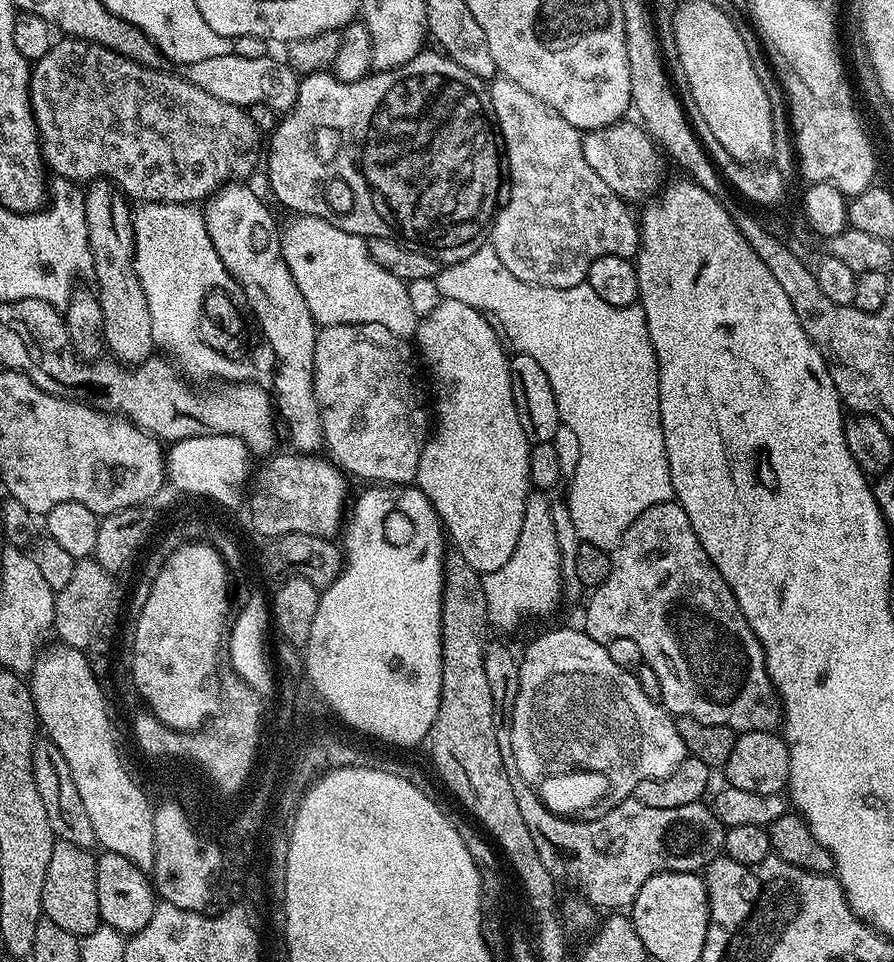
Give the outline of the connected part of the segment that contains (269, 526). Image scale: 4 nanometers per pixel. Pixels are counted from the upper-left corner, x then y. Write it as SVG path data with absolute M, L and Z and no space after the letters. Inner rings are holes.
M289 453L273 455L270 458L273 459L255 475L248 496L253 526L264 538L286 534L335 537L346 520L350 483L347 475L333 461L324 460L322 456Z

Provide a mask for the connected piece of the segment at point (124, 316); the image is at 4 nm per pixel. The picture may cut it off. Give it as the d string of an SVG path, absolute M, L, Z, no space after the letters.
M93 180L87 185L84 193L84 217L88 227L88 245L92 251L91 271L96 272L94 291L102 306L104 343L107 351L119 363L125 366L135 366L148 359L153 353L154 345L150 330L150 310L146 306L146 294L142 290L142 282L138 282L134 267L136 263L136 235L132 225L134 212L131 207L128 209L127 206L129 207L125 197L111 180Z

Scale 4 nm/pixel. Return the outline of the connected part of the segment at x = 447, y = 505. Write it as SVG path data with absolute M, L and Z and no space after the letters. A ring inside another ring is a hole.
M441 299L440 304L417 323L414 344L423 367L424 364L428 367L429 374L433 376L432 384L436 387L434 427L424 443L414 484L422 494L426 494L440 515L447 539L456 543L453 544L455 551L460 552L476 572L487 574L498 570L498 566L503 566L510 559L510 554L514 554L530 491L530 442L522 430L514 402L512 375L508 369L510 356L504 353L502 336L490 328L485 313L474 306L466 306L466 302L446 299Z

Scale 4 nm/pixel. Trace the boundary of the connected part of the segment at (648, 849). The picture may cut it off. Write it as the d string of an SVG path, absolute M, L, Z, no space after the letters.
M510 754L505 755L504 765L518 810L530 830L530 838L534 838L534 846L538 846L542 866L557 881L580 884L583 899L597 909L627 909L646 878L663 872L699 873L721 855L726 828L707 803L658 810L627 798L620 804L612 804L609 812L602 813L597 820L565 818L546 808L537 789L518 774L518 762Z

